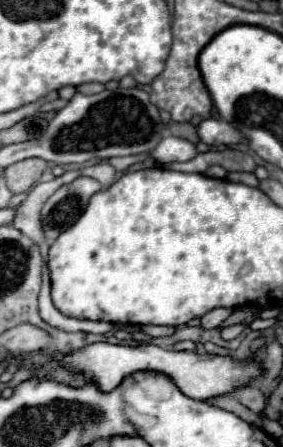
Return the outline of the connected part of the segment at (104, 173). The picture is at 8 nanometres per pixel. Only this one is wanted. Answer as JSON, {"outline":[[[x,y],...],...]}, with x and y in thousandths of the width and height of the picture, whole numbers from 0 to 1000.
{"outline":[[[350,365],[350,369],[329,369],[329,374],[293,374],[293,378],[286,378],[286,391],[329,396],[329,400],[343,400],[364,418],[385,418],[385,414],[399,409],[406,378],[399,378],[385,365]]]}

